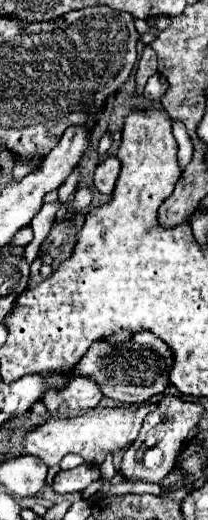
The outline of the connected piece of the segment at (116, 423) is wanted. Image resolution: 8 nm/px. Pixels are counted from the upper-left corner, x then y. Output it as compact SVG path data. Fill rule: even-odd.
M158 402L150 404L130 404L130 406L116 406L116 408L92 408L82 416L70 420L50 420L42 424L38 430L30 432L24 440L22 450L26 454L38 456L46 466L56 466L64 454L80 454L86 464L102 464L108 454L114 454L126 446L130 446L140 430L140 422L146 418L148 412L156 410Z

